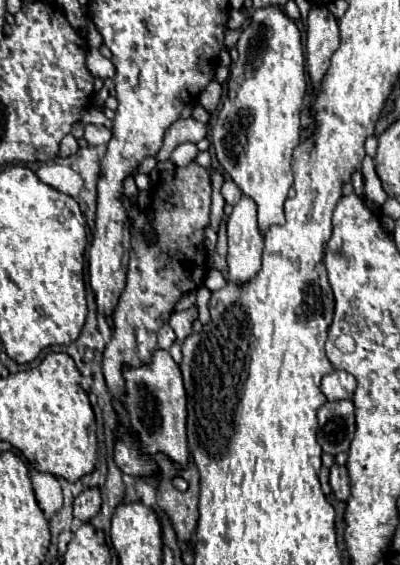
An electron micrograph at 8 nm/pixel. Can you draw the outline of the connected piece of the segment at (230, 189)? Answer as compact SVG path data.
M225 180L225 182L223 182L223 186L221 186L221 194L223 194L225 202L231 204L231 206L235 206L235 204L241 200L241 192L239 192L237 184L233 184L233 180Z

